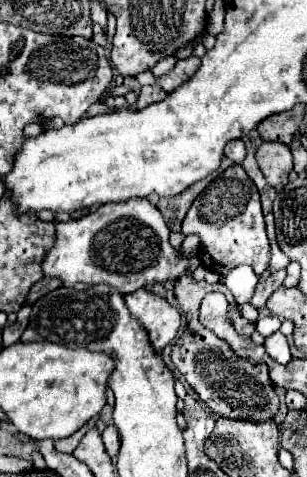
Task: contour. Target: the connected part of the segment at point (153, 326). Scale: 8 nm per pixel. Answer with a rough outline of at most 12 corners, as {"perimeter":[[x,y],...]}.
{"perimeter":[[141,288],[127,294],[131,316],[163,350],[181,324],[177,308]]}

